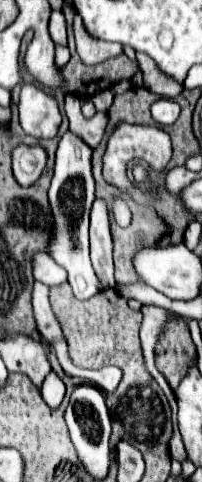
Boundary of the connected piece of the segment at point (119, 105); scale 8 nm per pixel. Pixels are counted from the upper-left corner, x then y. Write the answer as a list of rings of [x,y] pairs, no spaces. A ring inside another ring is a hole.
[[[130,89],[124,95],[114,97],[114,105],[108,109],[108,129],[114,129],[118,121],[158,125],[150,115],[150,105],[158,101],[158,95],[148,89]]]

